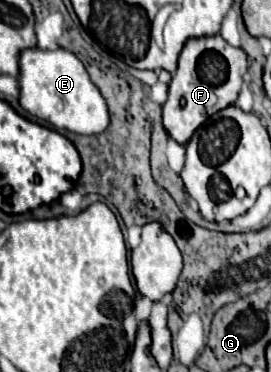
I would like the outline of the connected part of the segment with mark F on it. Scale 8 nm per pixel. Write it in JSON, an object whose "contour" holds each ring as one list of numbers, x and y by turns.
{"contour":[[220,34,190,38,178,58,178,70,170,80,168,100,162,106,162,122,172,140,186,146,196,128,214,116,218,110,232,106,242,88,242,74,248,70,248,58,244,50,234,48,222,40]]}

